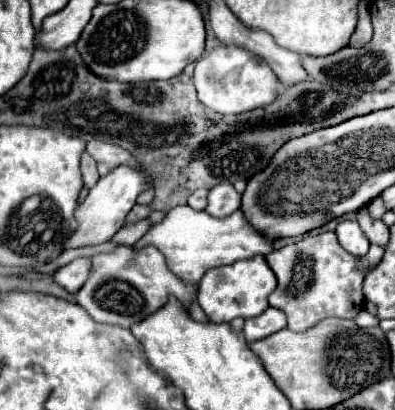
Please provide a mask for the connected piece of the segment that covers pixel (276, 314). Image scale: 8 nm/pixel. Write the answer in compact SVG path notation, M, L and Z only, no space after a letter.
M268 308L264 314L246 320L244 336L248 338L248 342L256 342L256 340L262 340L262 338L278 332L278 330L284 330L286 326L288 326L286 314L278 308Z

